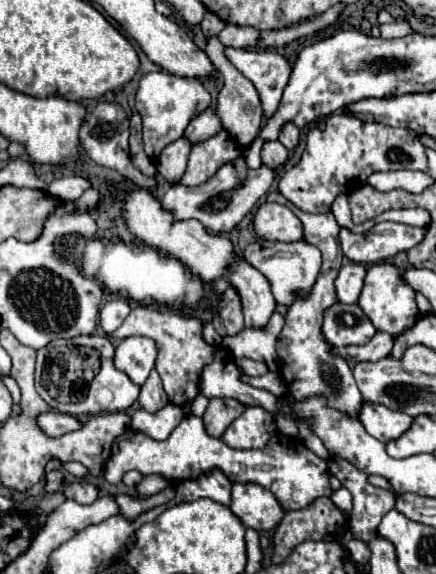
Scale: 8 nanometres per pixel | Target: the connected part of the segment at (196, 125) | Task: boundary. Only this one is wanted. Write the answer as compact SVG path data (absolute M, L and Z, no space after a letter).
M209 107L207 111L191 119L185 135L187 139L191 139L191 145L195 145L203 143L203 139L211 139L211 135L219 135L219 131L223 131L223 123L219 123L219 115L215 115L215 109Z

